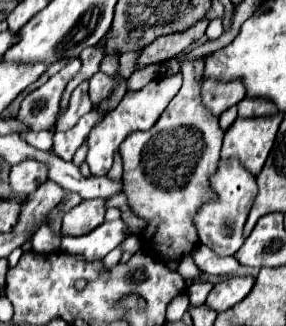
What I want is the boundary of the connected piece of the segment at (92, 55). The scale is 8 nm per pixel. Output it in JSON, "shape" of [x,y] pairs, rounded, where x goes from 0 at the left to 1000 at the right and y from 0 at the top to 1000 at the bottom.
{"shape":[[[371,110],[343,129],[343,135],[329,135],[329,141],[315,141],[315,147],[301,147],[287,166],[280,166],[280,178],[287,178],[287,190],[294,190],[294,202],[287,202],[287,215],[280,215],[280,233],[259,245],[259,252],[245,252],[245,264],[231,270],[231,288],[217,294],[217,344],[224,344],[224,331],[238,325],[238,301],[245,301],[245,282],[280,258],[280,252],[294,252],[294,245],[308,245],[308,239],[322,239],[336,221],[343,221],[343,202],[350,202],[350,184],[364,178],[364,123],[371,123]]]}

